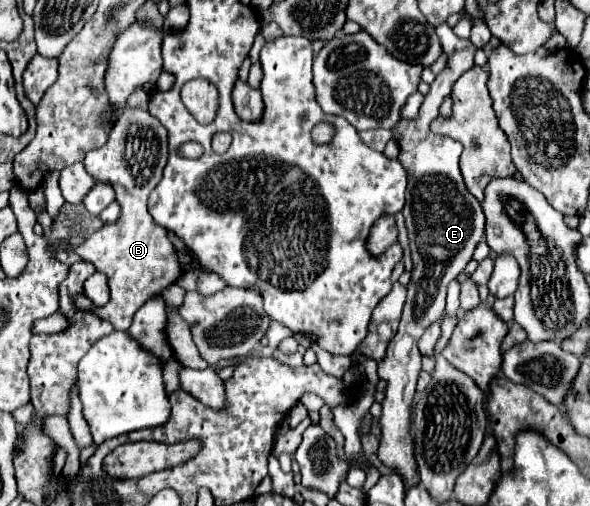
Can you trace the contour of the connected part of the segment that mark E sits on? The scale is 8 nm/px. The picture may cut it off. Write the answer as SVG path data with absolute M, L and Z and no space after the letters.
M447 24L437 26L437 36L441 40L443 52L449 56L447 68L433 80L419 110L419 116L413 120L399 120L395 124L391 132L397 142L389 140L384 150L387 158L397 158L399 154L397 160L405 166L409 176L405 208L401 212L405 216L405 226L409 234L413 272L411 282L407 284L407 302L403 308L399 330L391 340L385 358L377 364L379 378L387 382L385 398L381 402L383 410L379 418L383 438L377 456L383 462L383 466L387 466L389 470L397 472L403 478L405 490L409 490L411 486L419 486L417 464L413 458L413 436L411 436L415 386L421 372L421 354L417 342L425 332L425 328L429 328L443 316L447 284L463 272L485 230L485 216L481 204L475 200L473 194L469 194L463 176L459 172L459 156L463 152L463 146L449 136L439 136L429 130L429 124L439 116L439 106L451 94L451 88L457 82L457 78L473 66L473 56L477 48L471 44L471 40L461 40L455 34L447 34Z

